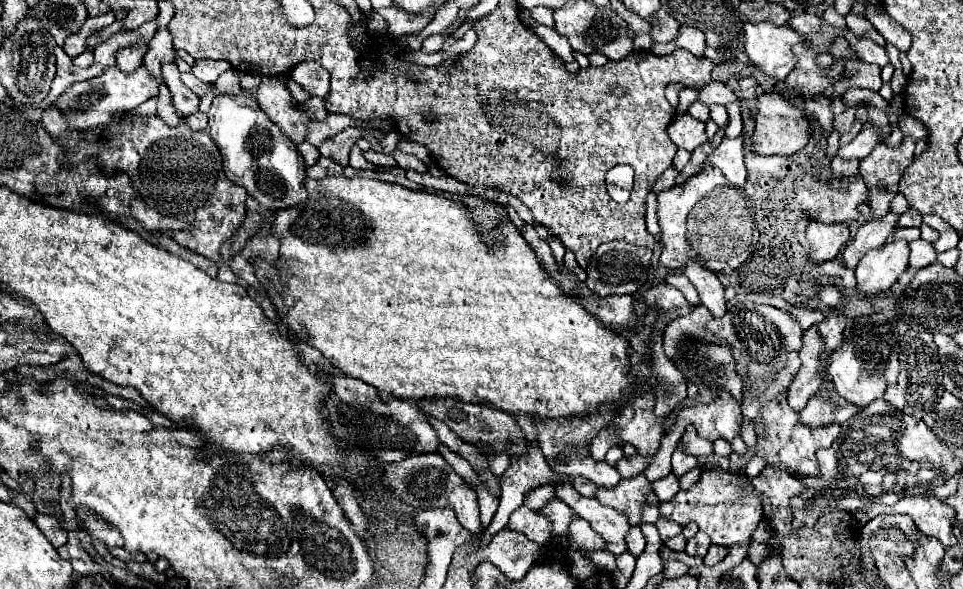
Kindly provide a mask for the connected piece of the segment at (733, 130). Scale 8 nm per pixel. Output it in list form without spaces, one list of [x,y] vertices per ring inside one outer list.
[[[733,102],[727,106],[727,114],[729,114],[729,126],[725,128],[725,136],[727,138],[737,138],[743,134],[743,118],[741,118],[741,110],[739,104]]]

